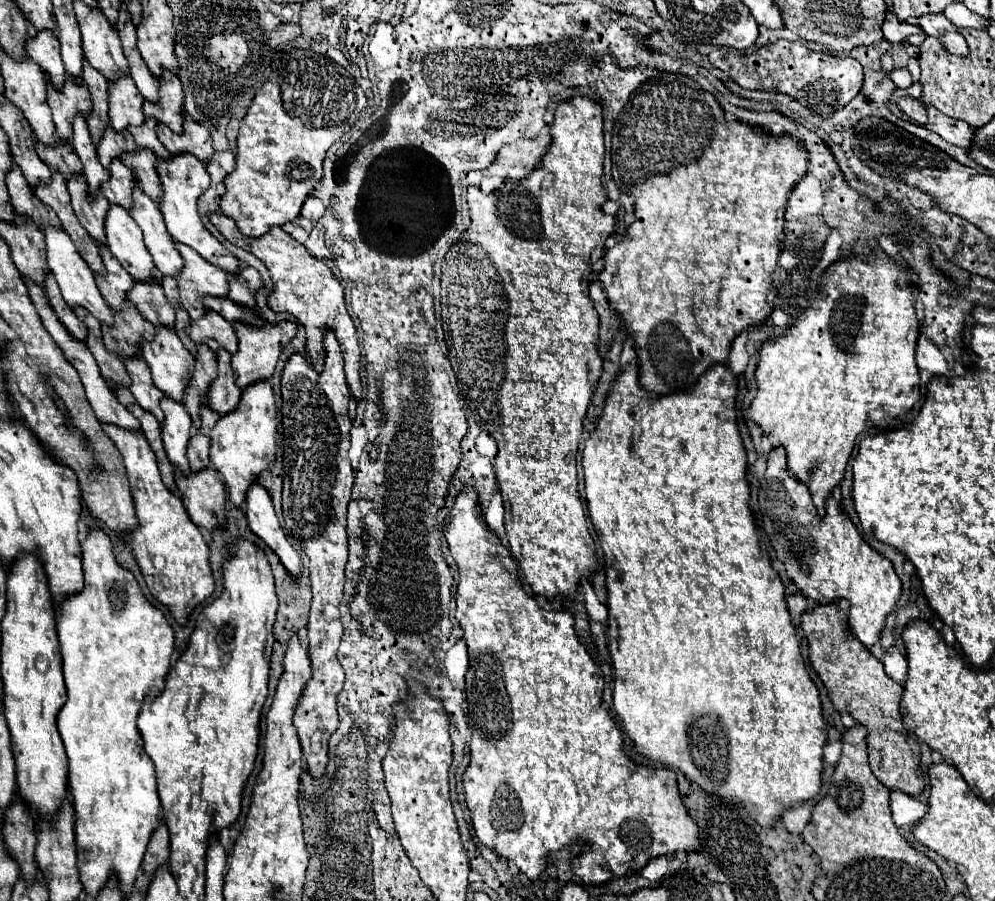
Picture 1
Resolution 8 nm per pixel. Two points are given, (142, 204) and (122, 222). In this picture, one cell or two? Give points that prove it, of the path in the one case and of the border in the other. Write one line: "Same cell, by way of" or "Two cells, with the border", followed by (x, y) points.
Two cells, with the border (129, 210), (131, 217), (133, 217), (135, 223), (143, 232), (145, 247), (153, 258), (155, 267), (164, 274)

